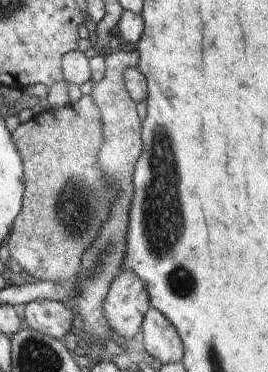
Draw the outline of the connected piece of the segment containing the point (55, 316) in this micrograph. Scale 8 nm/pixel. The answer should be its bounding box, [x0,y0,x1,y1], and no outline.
[22,299,74,341]

